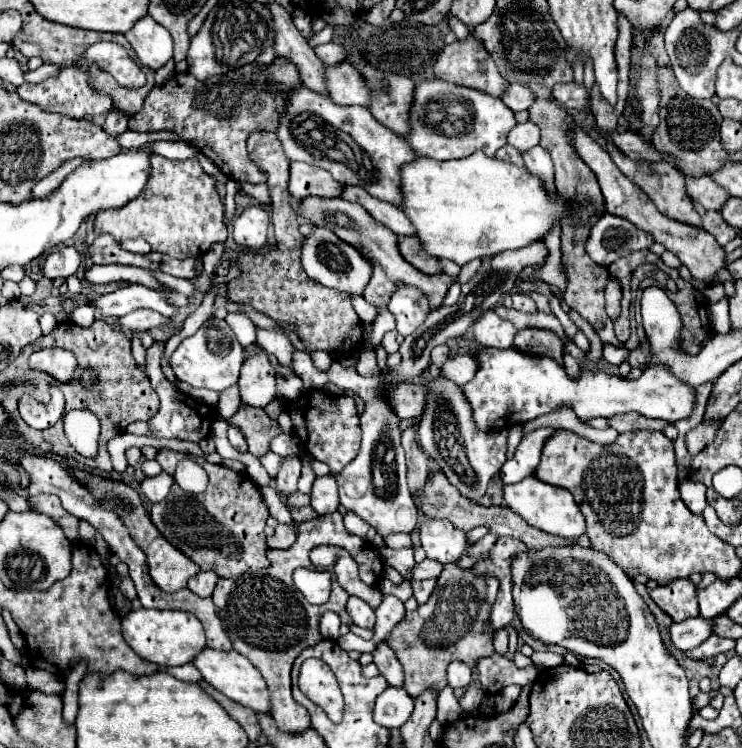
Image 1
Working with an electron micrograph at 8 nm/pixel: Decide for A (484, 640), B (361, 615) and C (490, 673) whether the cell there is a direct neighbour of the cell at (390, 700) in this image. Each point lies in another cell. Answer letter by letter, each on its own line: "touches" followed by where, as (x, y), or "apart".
A: touches (408, 693)
B: apart
C: apart

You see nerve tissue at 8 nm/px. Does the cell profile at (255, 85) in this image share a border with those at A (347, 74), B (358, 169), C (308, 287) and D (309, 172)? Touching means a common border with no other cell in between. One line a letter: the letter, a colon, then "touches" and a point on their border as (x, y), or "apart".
A: apart
B: touches (285, 107)
C: touches (250, 156)
D: apart

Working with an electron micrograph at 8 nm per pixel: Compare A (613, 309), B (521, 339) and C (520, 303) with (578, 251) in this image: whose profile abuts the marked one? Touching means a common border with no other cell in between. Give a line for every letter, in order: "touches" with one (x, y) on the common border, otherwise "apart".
A: touches (604, 301)
B: apart
C: apart

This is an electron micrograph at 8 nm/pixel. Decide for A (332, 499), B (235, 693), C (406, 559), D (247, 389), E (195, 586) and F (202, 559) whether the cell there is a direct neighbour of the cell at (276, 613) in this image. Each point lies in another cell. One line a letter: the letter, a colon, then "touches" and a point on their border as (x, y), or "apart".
A: touches (327, 513)
B: touches (260, 675)
C: touches (381, 557)
D: apart
E: touches (214, 587)
F: touches (250, 572)

